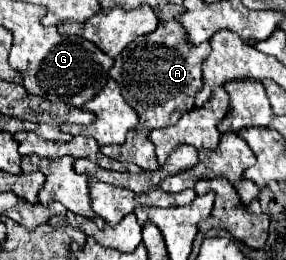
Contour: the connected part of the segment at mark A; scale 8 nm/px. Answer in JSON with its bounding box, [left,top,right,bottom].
[100,18,210,170]

